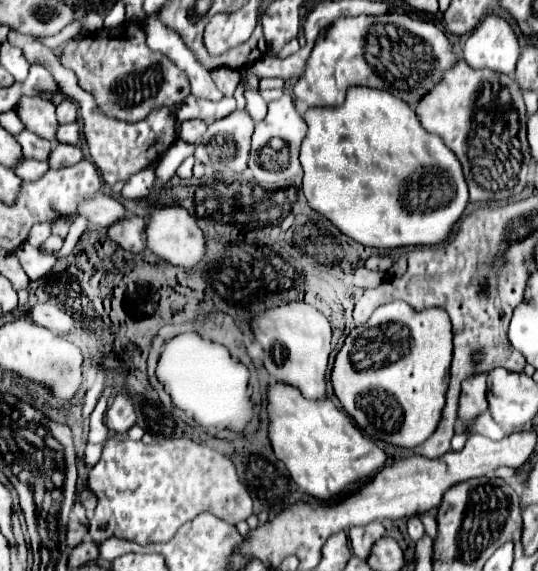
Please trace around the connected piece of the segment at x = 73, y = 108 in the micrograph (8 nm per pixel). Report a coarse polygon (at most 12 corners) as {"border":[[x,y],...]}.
{"border":[[72,99],[58,103],[60,123],[78,121],[78,105]]}

